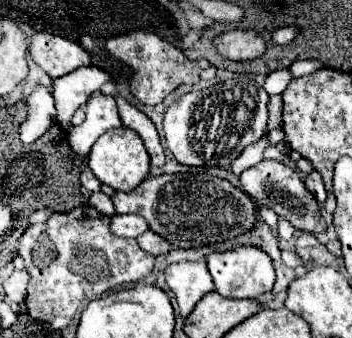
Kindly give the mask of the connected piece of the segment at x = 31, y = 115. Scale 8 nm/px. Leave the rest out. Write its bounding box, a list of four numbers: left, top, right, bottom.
[21,86,55,144]

